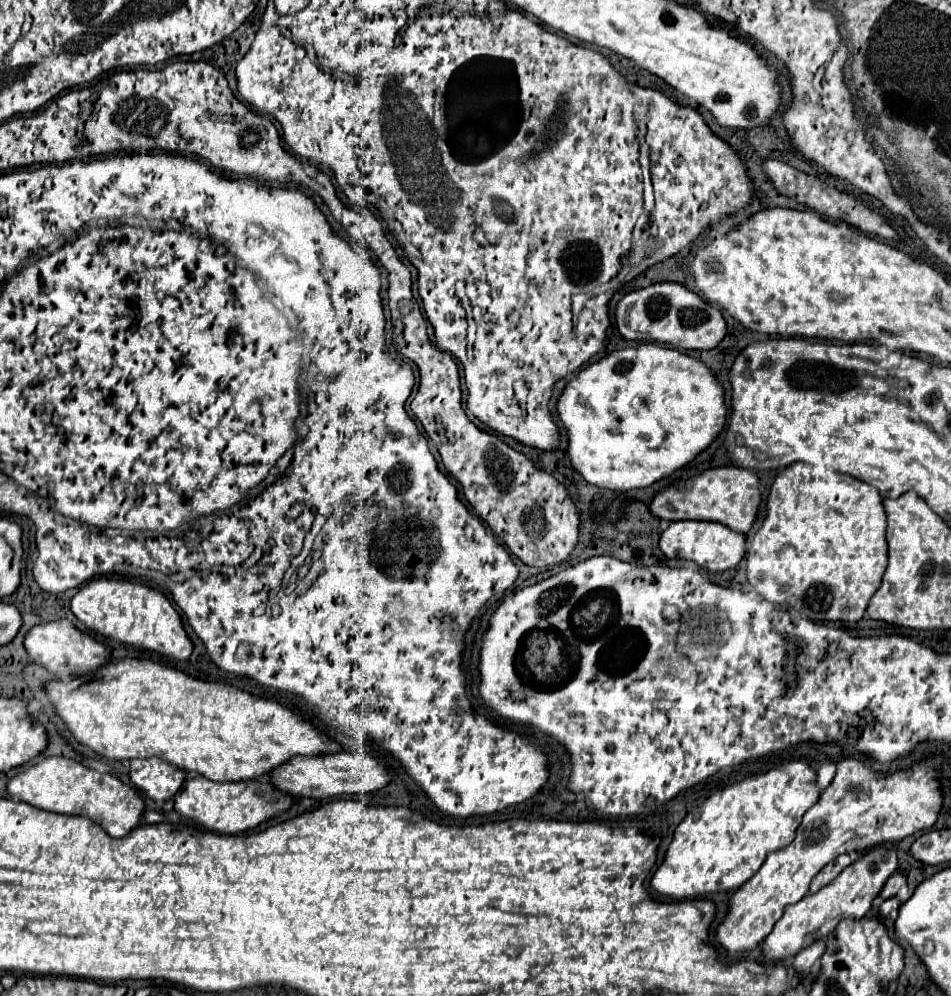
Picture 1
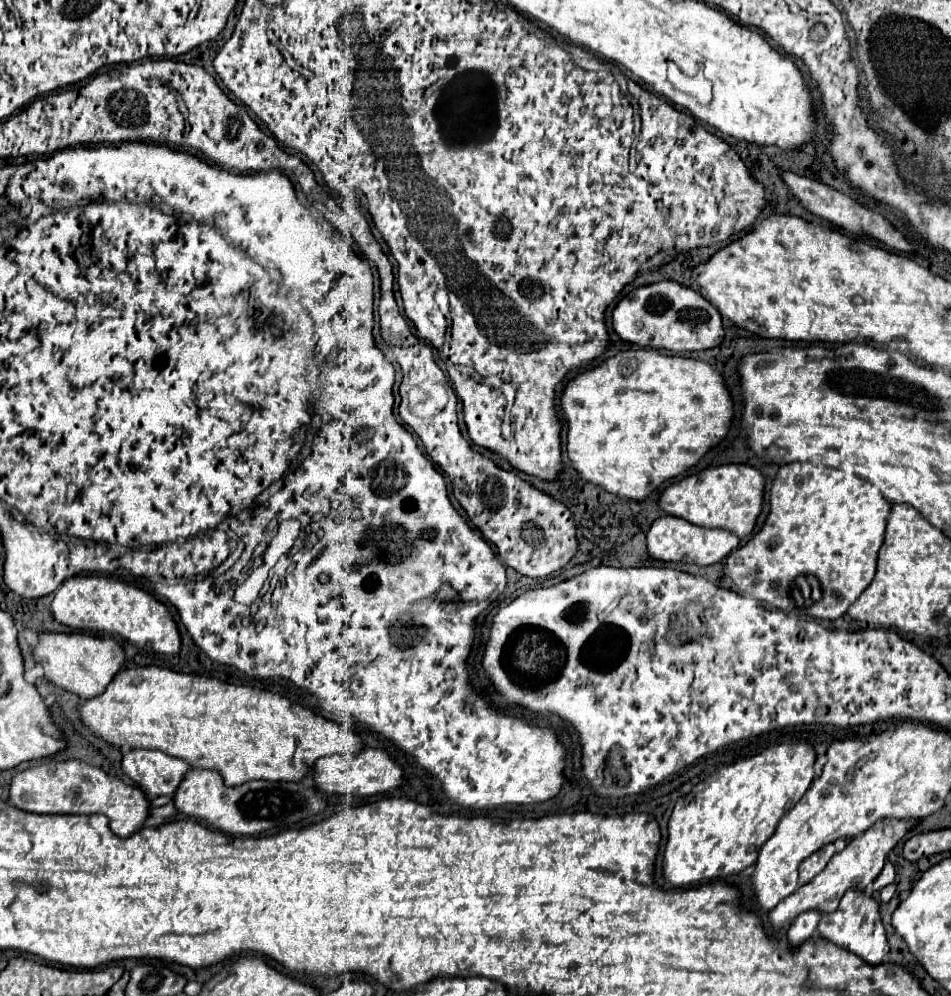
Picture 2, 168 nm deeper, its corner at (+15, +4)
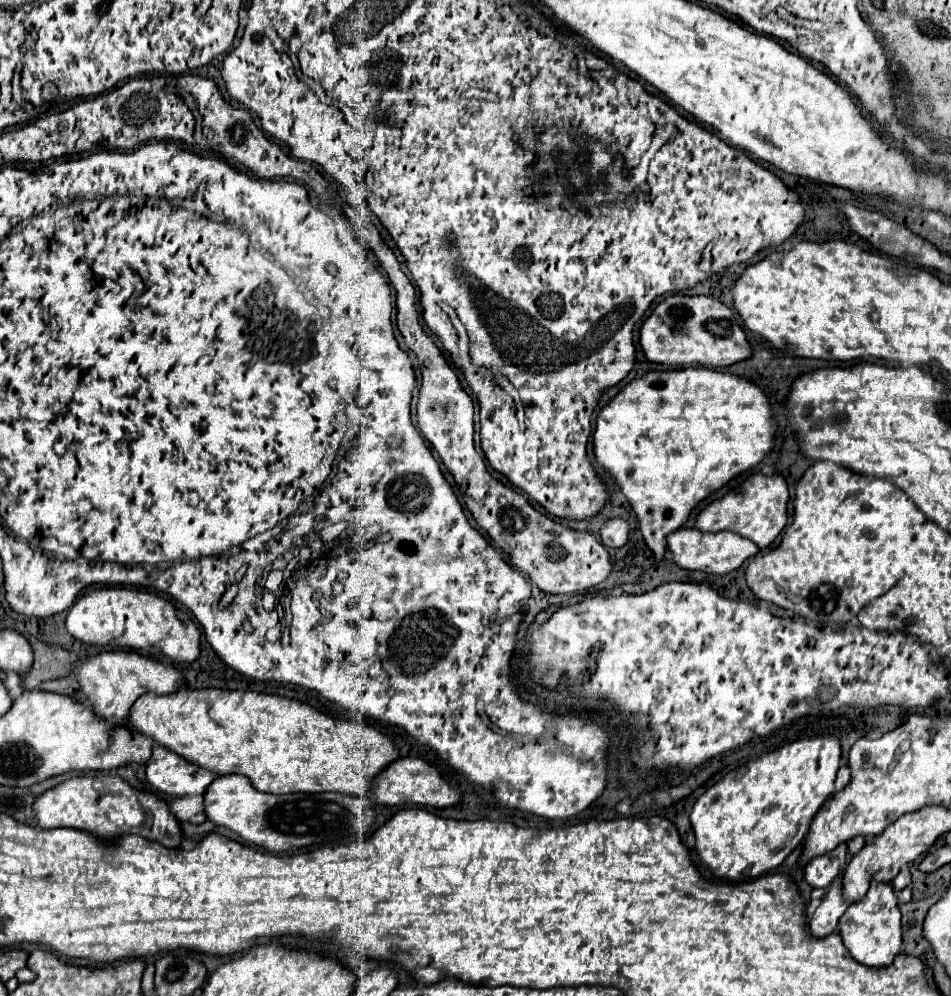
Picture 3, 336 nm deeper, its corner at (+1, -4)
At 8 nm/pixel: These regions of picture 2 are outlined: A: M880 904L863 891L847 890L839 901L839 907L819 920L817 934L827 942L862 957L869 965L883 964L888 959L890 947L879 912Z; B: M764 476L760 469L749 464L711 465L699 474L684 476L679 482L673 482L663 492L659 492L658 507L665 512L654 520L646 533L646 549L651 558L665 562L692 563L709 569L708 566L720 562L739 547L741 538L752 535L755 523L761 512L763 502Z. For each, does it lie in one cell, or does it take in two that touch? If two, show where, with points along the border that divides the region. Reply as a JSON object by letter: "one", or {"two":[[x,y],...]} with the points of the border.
{"A":"one","B":{"two":[[665,515],[676,515],[704,527],[726,529],[739,539]]}}

